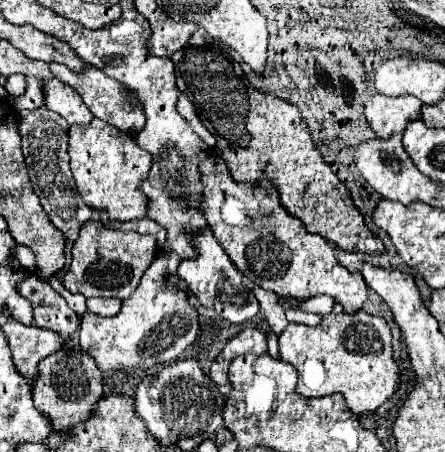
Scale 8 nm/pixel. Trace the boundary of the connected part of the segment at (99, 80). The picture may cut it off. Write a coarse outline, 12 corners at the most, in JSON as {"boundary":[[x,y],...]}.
{"boundary":[[95,66],[51,74],[83,98],[95,118],[123,130],[143,128],[141,108]]}

